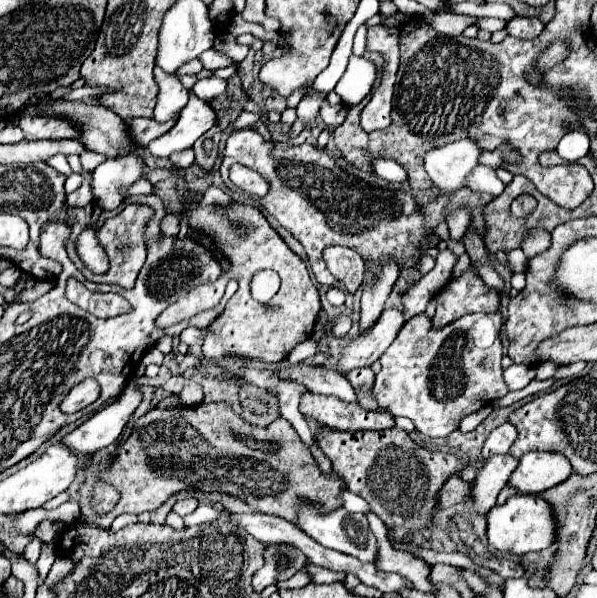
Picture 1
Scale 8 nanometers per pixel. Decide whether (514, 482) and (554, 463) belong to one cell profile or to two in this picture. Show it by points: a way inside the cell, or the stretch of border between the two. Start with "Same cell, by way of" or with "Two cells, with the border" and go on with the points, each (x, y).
Same cell, by way of (534, 476)

